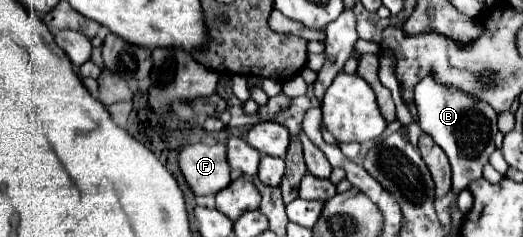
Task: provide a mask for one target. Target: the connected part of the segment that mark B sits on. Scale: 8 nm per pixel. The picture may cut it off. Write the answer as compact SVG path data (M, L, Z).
M426 76L416 84L414 104L418 108L420 128L434 138L434 142L446 152L452 164L452 188L462 190L472 180L478 180L482 176L482 166L492 154L494 134L498 132L494 108L470 96L468 92L450 88L446 84L438 84L432 76Z

